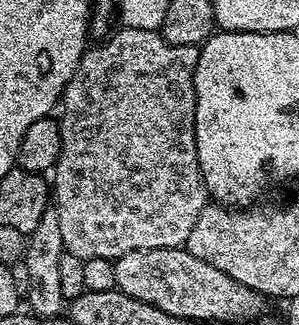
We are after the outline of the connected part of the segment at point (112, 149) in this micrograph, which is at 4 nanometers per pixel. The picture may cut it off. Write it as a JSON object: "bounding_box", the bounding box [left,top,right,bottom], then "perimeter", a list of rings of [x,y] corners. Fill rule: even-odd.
{"bounding_box":[50,28,210,260],"perimeter":[[[142,28],[117,29],[107,40],[85,49],[74,76],[64,89],[62,109],[58,114],[62,152],[58,156],[54,173],[50,178],[50,198],[58,212],[58,224],[62,228],[62,240],[67,253],[83,259],[110,258],[115,260],[121,258],[126,252],[183,247],[187,243],[194,224],[198,224],[198,216],[202,216],[202,208],[210,202],[210,195],[200,171],[196,151],[194,68],[198,64],[199,55],[200,51],[195,46],[175,46],[166,41],[163,34]]]}

